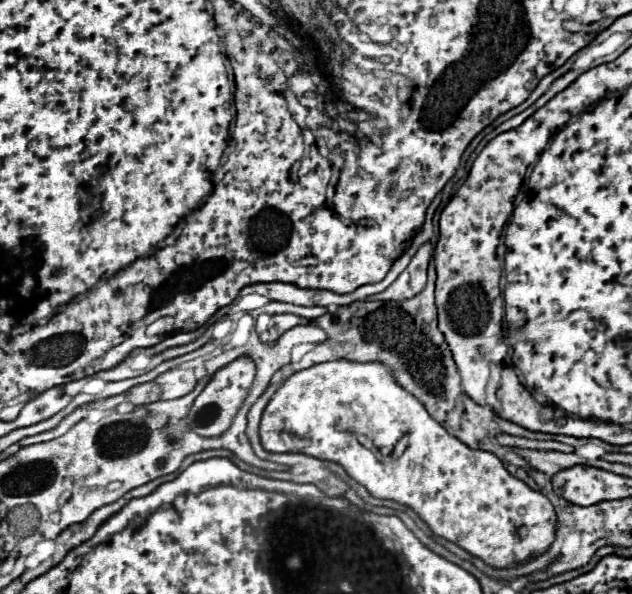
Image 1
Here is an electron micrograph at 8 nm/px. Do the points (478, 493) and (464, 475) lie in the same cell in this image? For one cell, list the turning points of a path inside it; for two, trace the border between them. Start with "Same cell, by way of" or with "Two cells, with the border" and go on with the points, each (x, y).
Same cell, by way of (467, 486)

